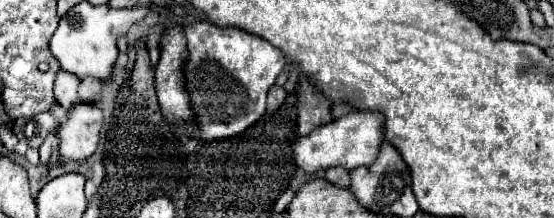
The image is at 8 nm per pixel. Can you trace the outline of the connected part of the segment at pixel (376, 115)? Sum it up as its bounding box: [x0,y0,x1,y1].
[294,111,384,173]

